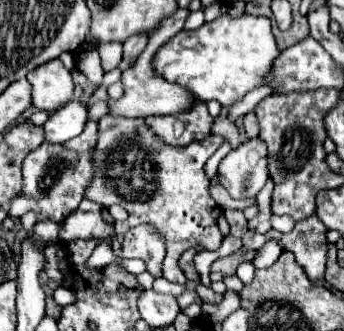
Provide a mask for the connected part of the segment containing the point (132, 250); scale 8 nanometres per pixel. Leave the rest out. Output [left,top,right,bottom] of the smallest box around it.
[122,225,166,277]

